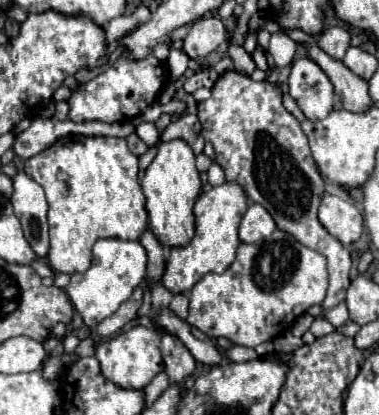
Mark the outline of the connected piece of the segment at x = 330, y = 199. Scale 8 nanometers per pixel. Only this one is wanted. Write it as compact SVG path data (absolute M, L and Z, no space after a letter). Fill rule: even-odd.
M323 195L319 207L319 221L321 225L343 245L351 245L359 241L363 233L363 215L351 203L335 195Z

